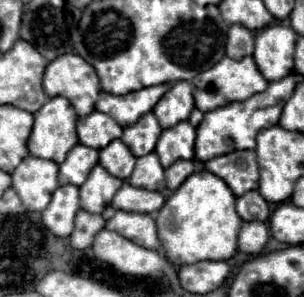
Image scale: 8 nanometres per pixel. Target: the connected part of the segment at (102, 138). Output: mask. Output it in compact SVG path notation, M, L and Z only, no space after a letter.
M94 111L88 117L78 119L78 137L80 143L92 149L104 149L112 139L122 135L122 127L106 113Z

